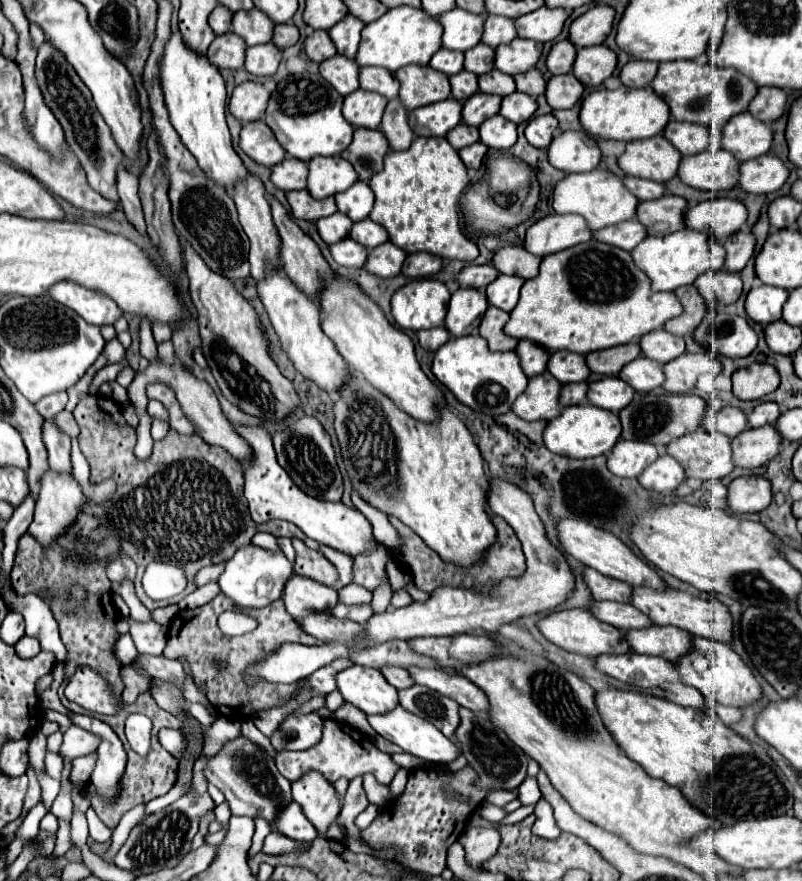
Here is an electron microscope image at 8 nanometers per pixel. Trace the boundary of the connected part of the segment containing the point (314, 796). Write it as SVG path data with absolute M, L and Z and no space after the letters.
M307 772L307 776L299 778L293 788L293 800L299 802L303 814L315 826L319 836L325 836L329 826L337 820L341 802L331 782L323 780L319 772Z

